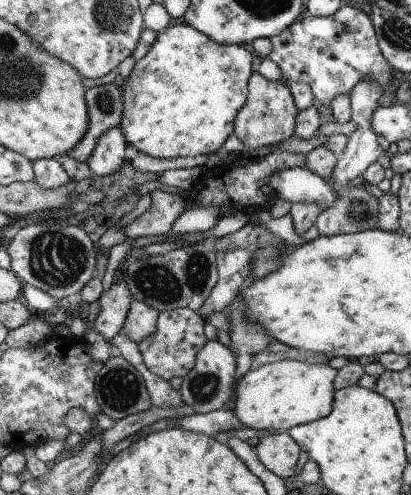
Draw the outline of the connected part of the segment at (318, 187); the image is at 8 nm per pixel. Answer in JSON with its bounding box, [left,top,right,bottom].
[271,167,337,210]

